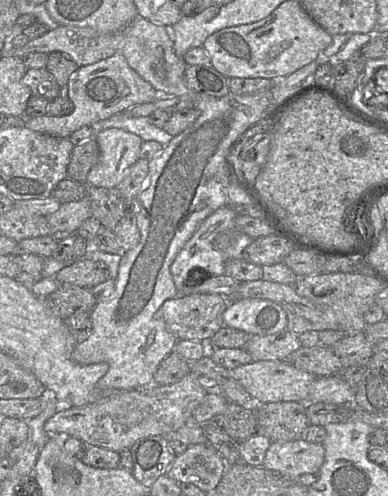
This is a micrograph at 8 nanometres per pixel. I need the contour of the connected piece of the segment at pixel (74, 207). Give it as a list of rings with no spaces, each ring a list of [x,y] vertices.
[[[84,198],[61,204],[55,213],[47,216],[47,221],[51,228],[51,234],[57,231],[77,233],[78,228],[91,216],[90,204],[87,198]]]

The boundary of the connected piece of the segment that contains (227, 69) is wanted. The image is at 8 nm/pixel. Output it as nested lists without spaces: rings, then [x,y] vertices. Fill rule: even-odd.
[[[285,1],[280,4],[268,17],[259,20],[251,24],[245,24],[240,26],[228,27],[222,30],[219,30],[212,35],[210,35],[205,42],[203,43],[203,48],[208,53],[211,59],[211,65],[221,74],[227,78],[284,78],[300,68],[306,66],[307,64],[315,61],[319,54],[325,50],[332,41],[332,35],[327,33],[322,27],[320,27],[304,10],[303,6],[299,1]]]

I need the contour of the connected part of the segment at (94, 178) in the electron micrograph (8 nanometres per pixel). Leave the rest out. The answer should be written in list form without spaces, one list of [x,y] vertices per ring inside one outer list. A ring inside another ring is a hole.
[[[107,128],[95,133],[99,160],[89,171],[86,184],[116,188],[140,158],[140,136],[120,128]]]

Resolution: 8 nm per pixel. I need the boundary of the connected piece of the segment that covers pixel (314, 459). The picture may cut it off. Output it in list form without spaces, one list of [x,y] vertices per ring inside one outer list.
[[[303,438],[289,442],[271,442],[262,466],[297,479],[303,474],[318,474],[324,457],[322,444],[307,442]]]

